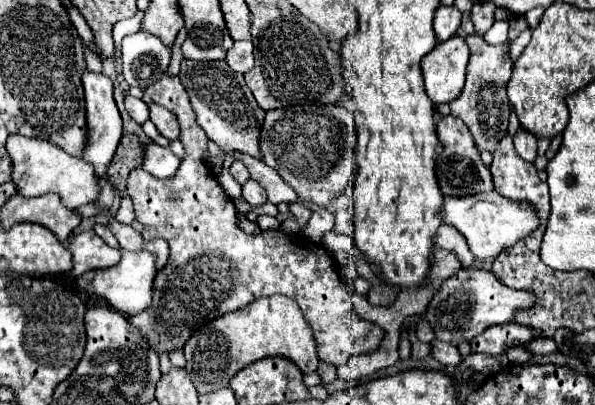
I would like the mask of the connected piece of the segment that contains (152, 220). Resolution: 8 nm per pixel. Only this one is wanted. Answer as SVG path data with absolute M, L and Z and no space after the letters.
M165 73L155 85L145 89L143 101L147 105L163 105L177 115L181 125L179 141L185 147L185 157L175 177L163 181L143 169L133 169L127 179L127 193L133 201L135 215L145 225L143 239L161 237L171 249L169 263L155 275L153 303L129 317L131 325L143 333L151 349L159 355L183 349L187 339L207 321L241 309L253 299L281 293L299 305L311 325L319 361L339 367L351 355L377 351L385 331L355 313L347 295L347 283L341 279L333 257L323 245L315 245L303 235L287 235L279 229L247 235L237 227L237 209L203 159L209 139L195 121L195 111L179 77Z

